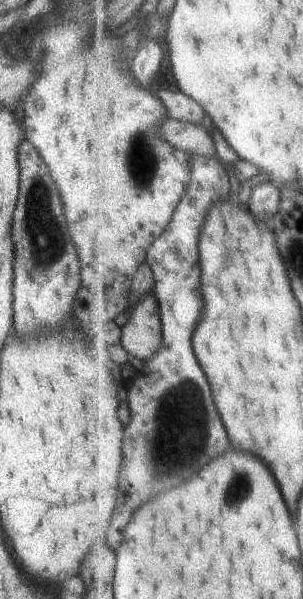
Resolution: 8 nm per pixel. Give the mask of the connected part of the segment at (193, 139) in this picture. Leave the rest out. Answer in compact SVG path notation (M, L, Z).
M170 115L162 122L162 130L164 130L164 138L168 142L172 142L174 148L178 148L182 152L194 157L201 155L204 157L215 157L216 148L212 142L212 136L208 132L206 126L202 124L192 124L192 122L184 122Z

